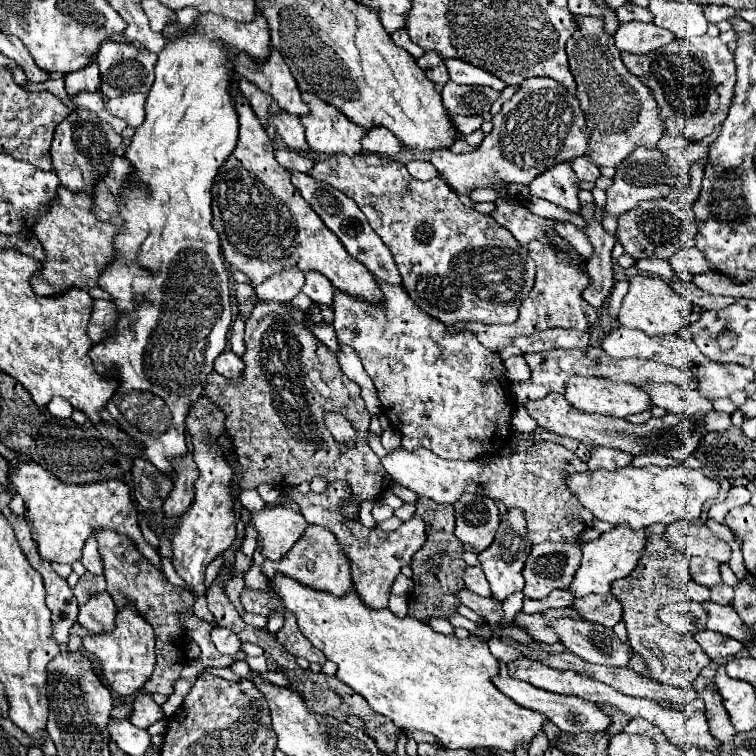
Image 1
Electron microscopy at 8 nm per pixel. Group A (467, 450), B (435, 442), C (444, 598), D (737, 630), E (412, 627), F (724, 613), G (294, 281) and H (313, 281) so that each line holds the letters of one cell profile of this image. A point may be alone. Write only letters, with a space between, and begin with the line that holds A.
A B
C
D F
E
G
H

